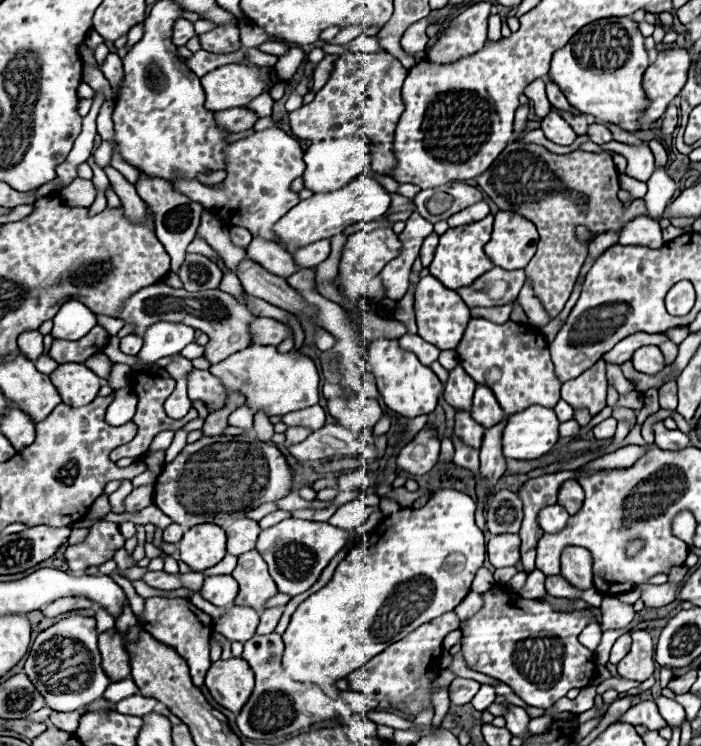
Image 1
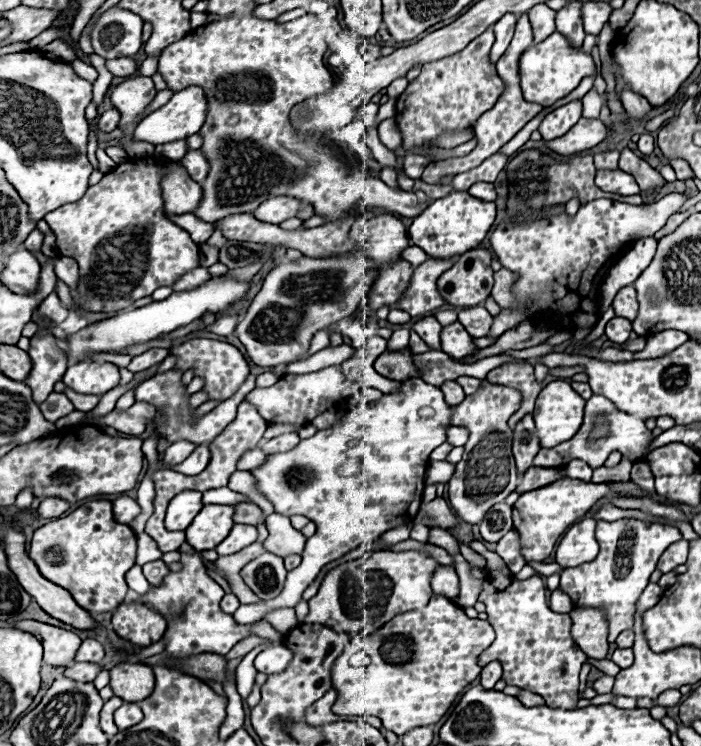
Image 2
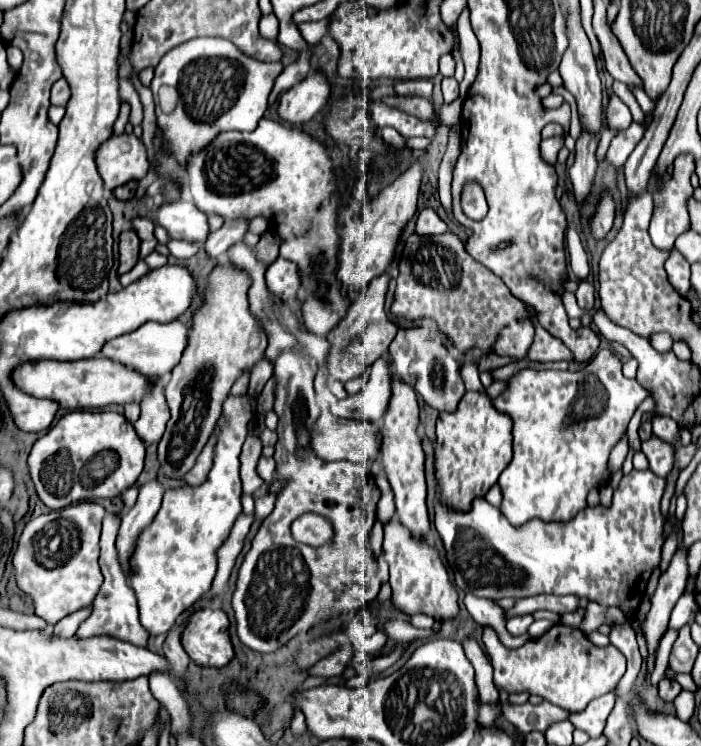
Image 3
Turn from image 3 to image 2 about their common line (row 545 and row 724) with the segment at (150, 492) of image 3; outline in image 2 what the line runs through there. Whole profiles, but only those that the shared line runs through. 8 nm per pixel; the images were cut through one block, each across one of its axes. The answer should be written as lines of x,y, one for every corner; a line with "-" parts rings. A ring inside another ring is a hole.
126,702
126,704
122,704
122,706
116,710
114,720
116,720
116,726
118,726
120,730
130,728
132,724
138,724
138,722
142,720
142,710
140,710
138,704

